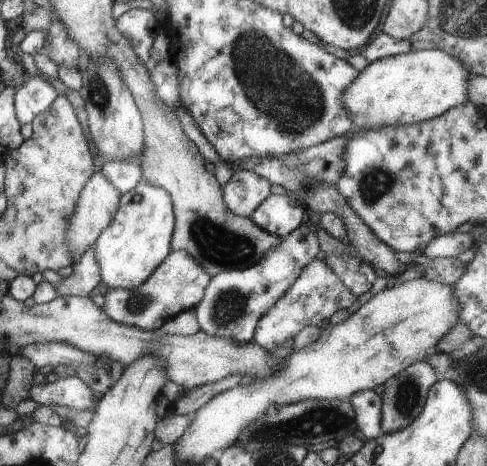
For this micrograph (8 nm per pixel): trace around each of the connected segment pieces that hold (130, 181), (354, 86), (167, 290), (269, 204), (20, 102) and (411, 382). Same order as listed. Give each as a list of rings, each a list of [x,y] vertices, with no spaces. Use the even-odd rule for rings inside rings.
[[[137,153],[124,161],[105,161],[101,172],[122,195],[141,180],[142,154]]]
[[[419,49],[406,53],[381,57],[368,64],[357,73],[350,85],[342,90],[342,105],[352,120],[352,126],[382,127],[410,125],[439,116],[452,106],[468,100],[467,81],[471,76],[467,66],[458,58],[449,56],[439,49]]]
[[[184,250],[170,251],[170,253],[159,263],[159,266],[138,287],[130,289],[113,288],[104,294],[102,311],[115,322],[123,323],[130,327],[137,327],[142,331],[152,331],[159,328],[168,319],[172,319],[178,312],[193,309],[201,300],[204,288],[207,286],[210,276],[193,260]]]
[[[267,195],[248,216],[261,230],[283,238],[303,220],[307,210],[293,195]]]
[[[30,77],[14,91],[14,112],[20,125],[30,123],[57,96],[55,89],[43,79]]]
[[[426,359],[412,362],[408,367],[387,379],[381,396],[380,434],[388,435],[405,428],[423,408],[429,387],[436,381],[436,374]]]

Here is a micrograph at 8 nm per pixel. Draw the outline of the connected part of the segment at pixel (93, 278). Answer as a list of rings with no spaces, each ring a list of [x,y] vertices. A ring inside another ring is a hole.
[[[94,242],[91,243],[73,264],[73,271],[68,278],[64,278],[52,286],[56,296],[87,297],[89,292],[99,284],[99,267],[94,257]]]

